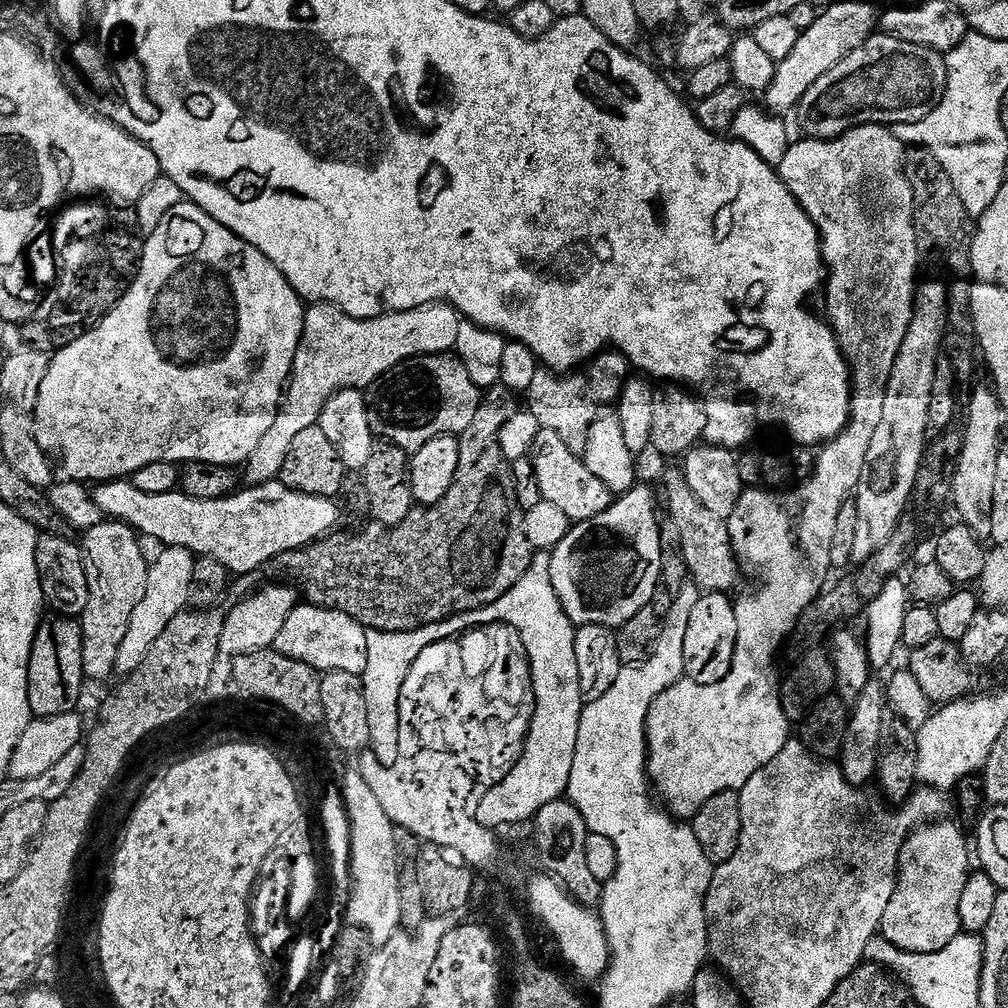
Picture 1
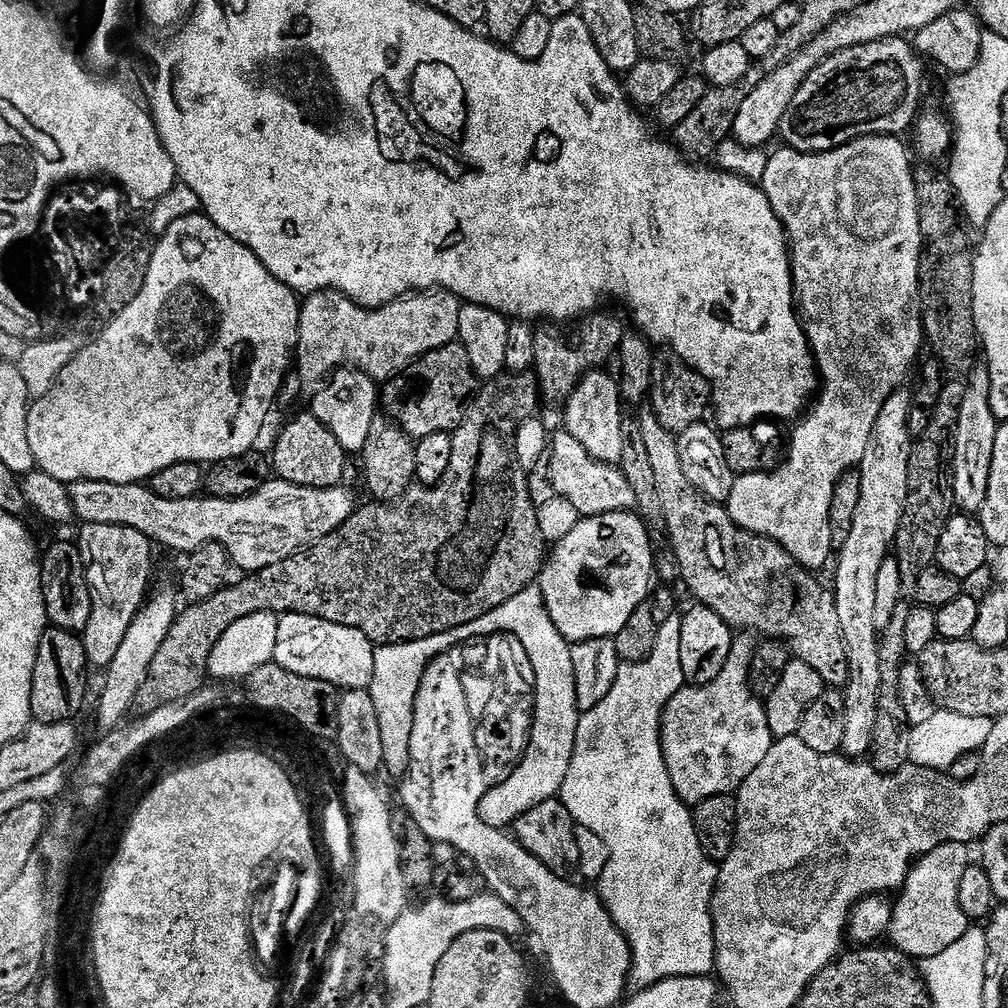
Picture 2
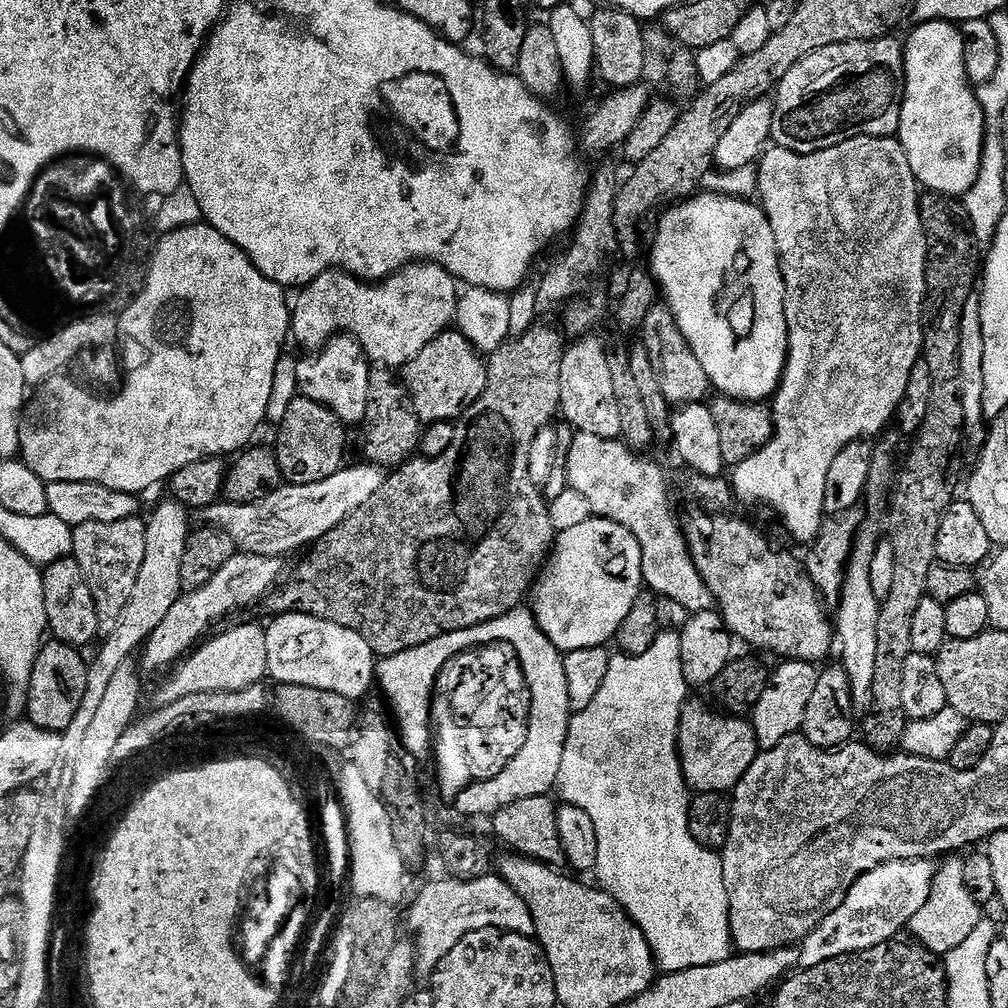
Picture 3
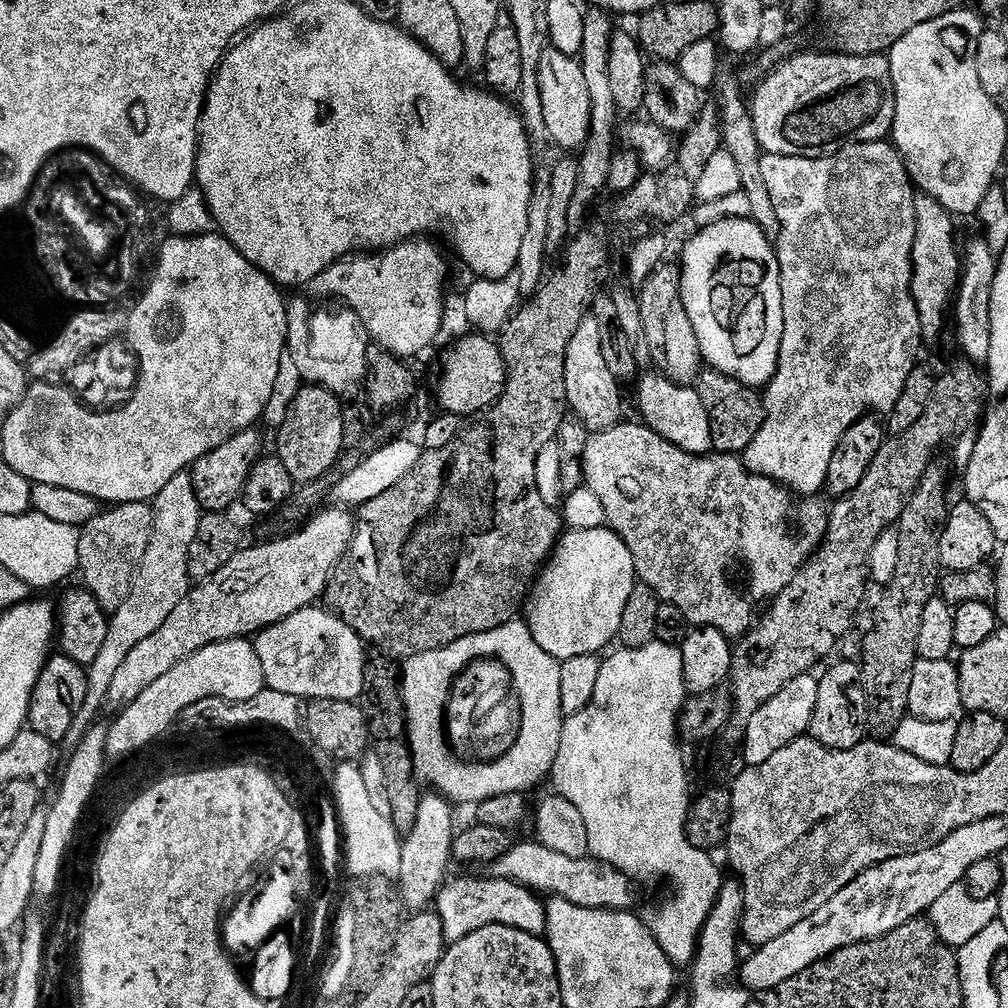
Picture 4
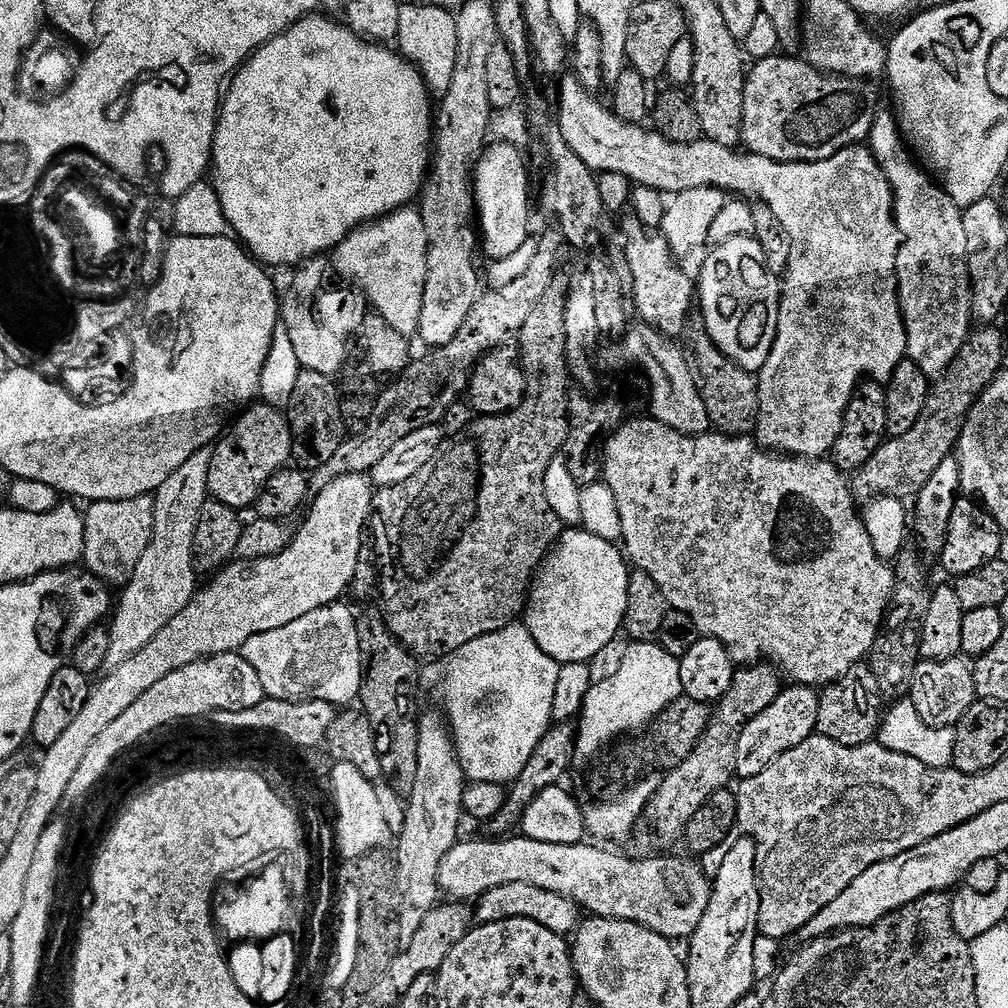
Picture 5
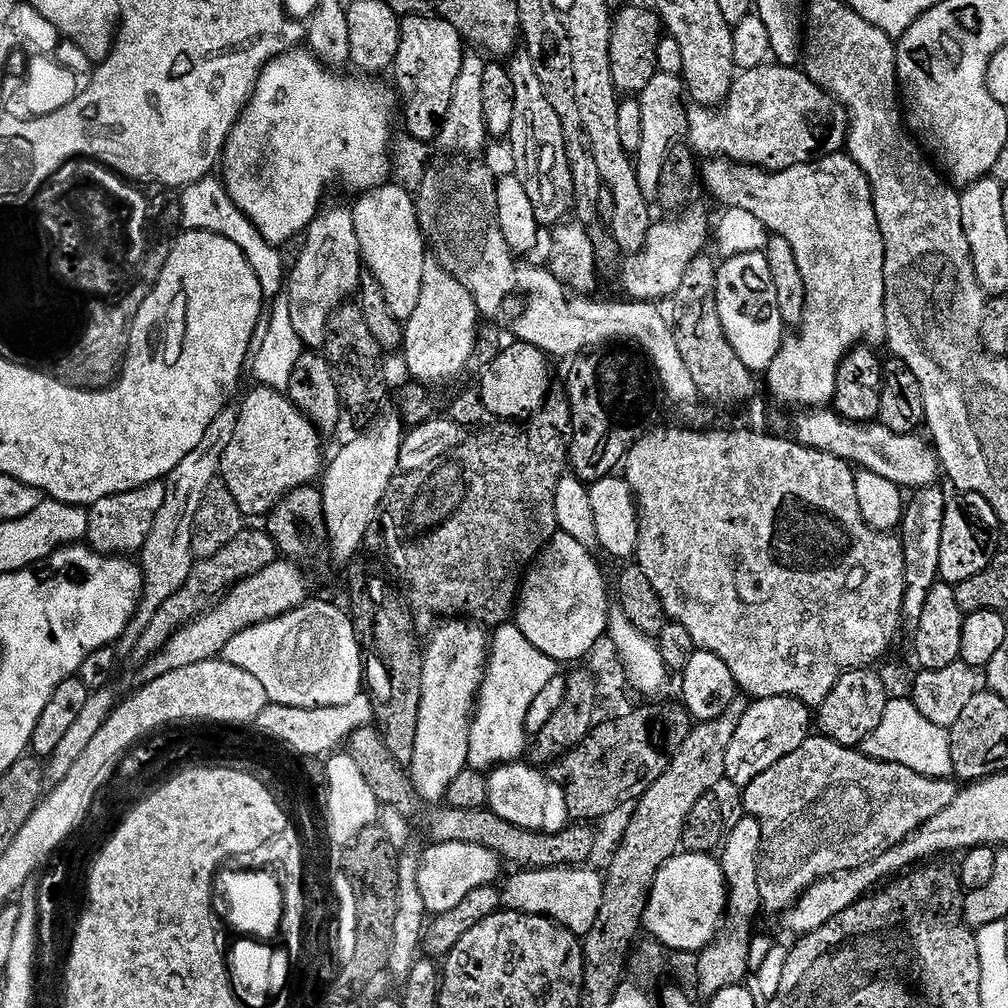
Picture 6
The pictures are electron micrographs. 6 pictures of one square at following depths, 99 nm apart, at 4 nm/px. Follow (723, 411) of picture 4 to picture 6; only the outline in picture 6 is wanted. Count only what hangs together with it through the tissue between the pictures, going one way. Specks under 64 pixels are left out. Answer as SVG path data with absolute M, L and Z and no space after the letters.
M701 254L694 258L694 262L690 262L688 272L682 278L682 286L678 286L678 290L670 297L670 305L672 304L670 323L674 342L678 342L678 350L682 353L682 362L686 362L690 374L694 374L694 386L698 386L700 391L699 399L709 400L712 404L721 404L724 408L736 408L739 404L747 405L757 395L757 377L748 369L746 362L742 362L742 358L734 354L734 346L730 346L726 338L726 330L722 330L722 318L718 318L718 302L716 301L718 264L715 259L713 260L708 257L708 254Z

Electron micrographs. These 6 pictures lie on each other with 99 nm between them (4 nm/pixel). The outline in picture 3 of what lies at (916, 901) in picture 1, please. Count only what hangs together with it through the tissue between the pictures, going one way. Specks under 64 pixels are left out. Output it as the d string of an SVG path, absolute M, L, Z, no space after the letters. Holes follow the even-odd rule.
M952 858L948 865L939 869L936 881L932 884L930 898L926 898L926 906L914 914L910 925L910 932L919 944L925 944L929 950L943 958L953 952L970 934L974 926L982 918L982 905L970 898L970 890L966 890L966 874L964 862L960 858ZM957 859L957 860L956 860ZM952 860L952 861L951 861Z

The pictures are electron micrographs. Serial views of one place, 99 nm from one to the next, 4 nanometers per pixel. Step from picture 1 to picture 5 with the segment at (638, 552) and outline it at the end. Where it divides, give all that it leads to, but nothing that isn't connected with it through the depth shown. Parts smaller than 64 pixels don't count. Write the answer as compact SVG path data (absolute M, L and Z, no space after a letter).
M572 526L561 531L552 551L545 556L528 590L528 603L522 613L522 623L530 630L534 642L542 646L550 658L561 664L588 664L615 638L621 635L626 614L626 594L630 564L625 553L606 538L594 538L594 534Z

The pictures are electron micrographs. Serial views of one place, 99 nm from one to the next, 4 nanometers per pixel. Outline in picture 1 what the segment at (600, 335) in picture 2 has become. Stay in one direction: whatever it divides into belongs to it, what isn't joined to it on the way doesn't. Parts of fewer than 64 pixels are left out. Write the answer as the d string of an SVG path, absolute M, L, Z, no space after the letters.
M605 350L579 370L567 374L542 366L538 374L534 374L530 390L526 393L526 411L538 418L541 429L554 430L554 434L558 434L558 438L573 450L583 450L593 422L601 416L602 410L617 403L629 376L627 358L615 350Z

